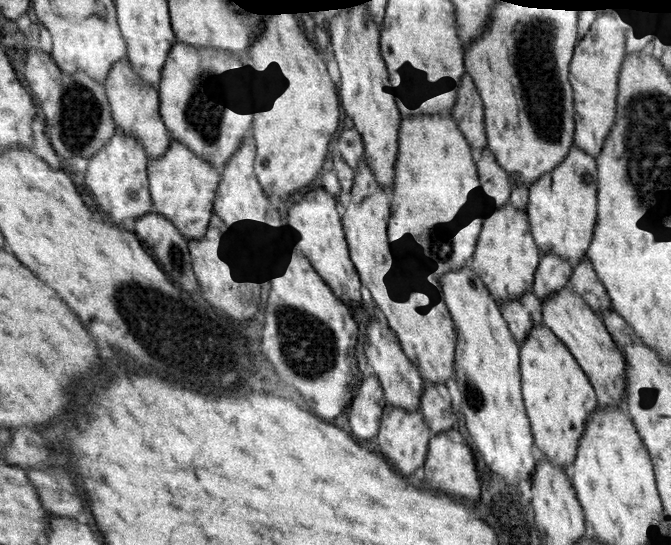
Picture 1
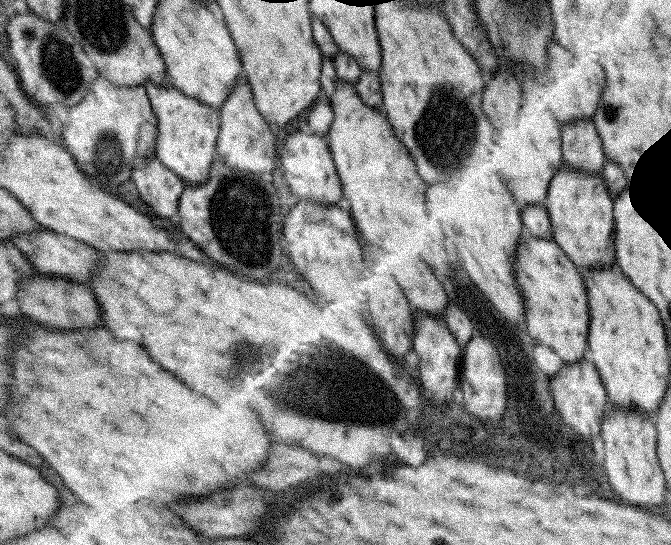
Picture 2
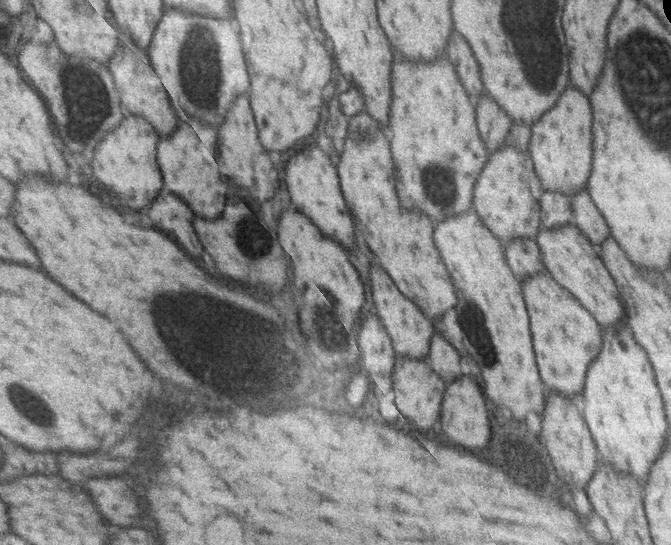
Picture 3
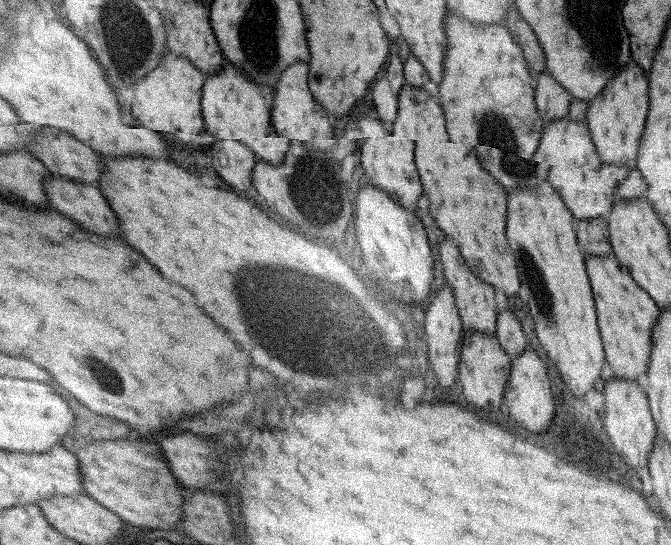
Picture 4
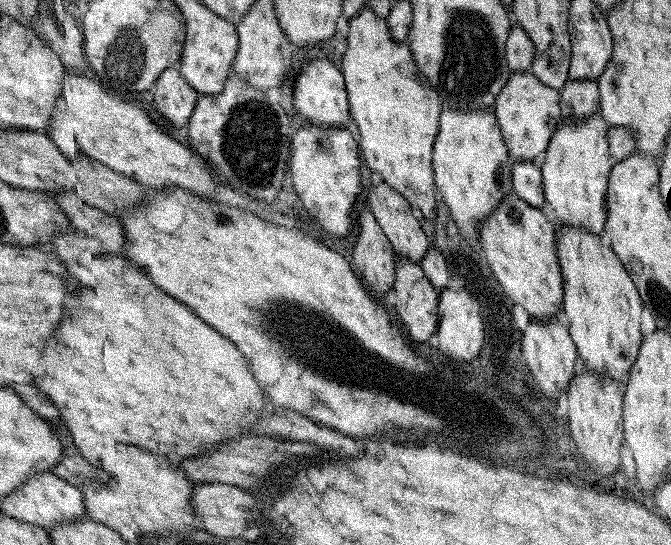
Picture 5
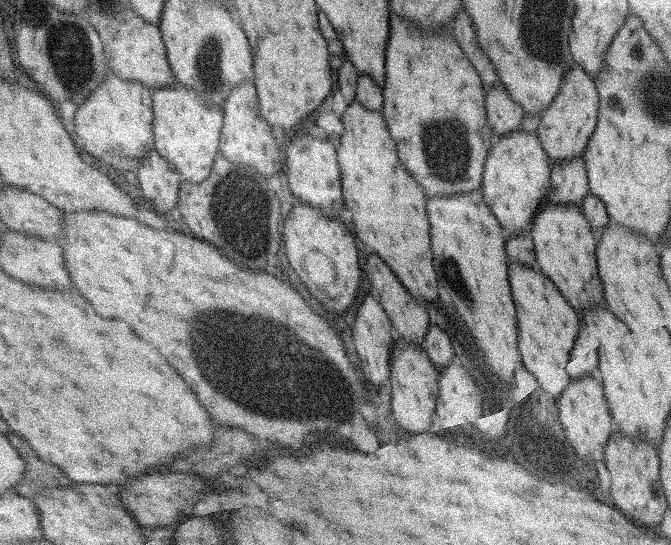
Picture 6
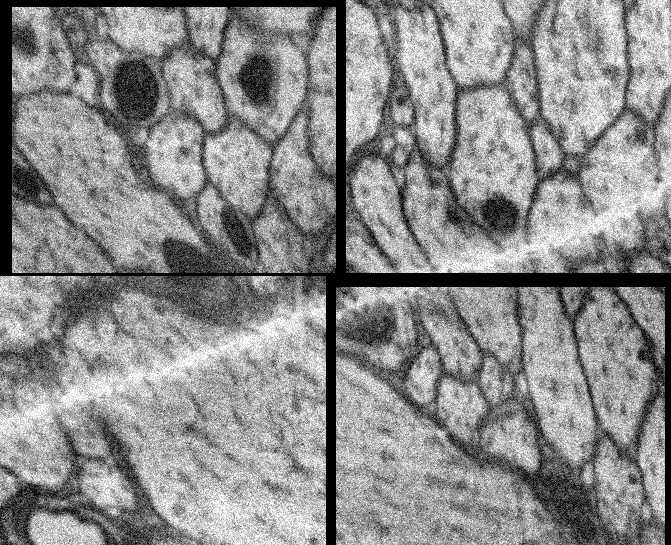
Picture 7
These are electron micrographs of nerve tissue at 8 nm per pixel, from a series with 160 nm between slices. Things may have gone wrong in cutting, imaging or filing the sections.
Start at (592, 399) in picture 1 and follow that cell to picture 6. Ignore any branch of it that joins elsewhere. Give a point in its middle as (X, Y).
(548, 327)

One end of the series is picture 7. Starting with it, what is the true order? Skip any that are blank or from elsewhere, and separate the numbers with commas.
7, 1, 3, 4, 6, 2, 5

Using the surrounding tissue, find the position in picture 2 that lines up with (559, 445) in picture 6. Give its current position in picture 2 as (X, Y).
(555, 441)

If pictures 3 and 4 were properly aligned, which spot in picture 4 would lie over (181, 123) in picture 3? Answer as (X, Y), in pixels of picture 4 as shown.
(221, 77)

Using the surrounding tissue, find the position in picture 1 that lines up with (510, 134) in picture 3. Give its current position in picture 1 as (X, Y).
(516, 177)

